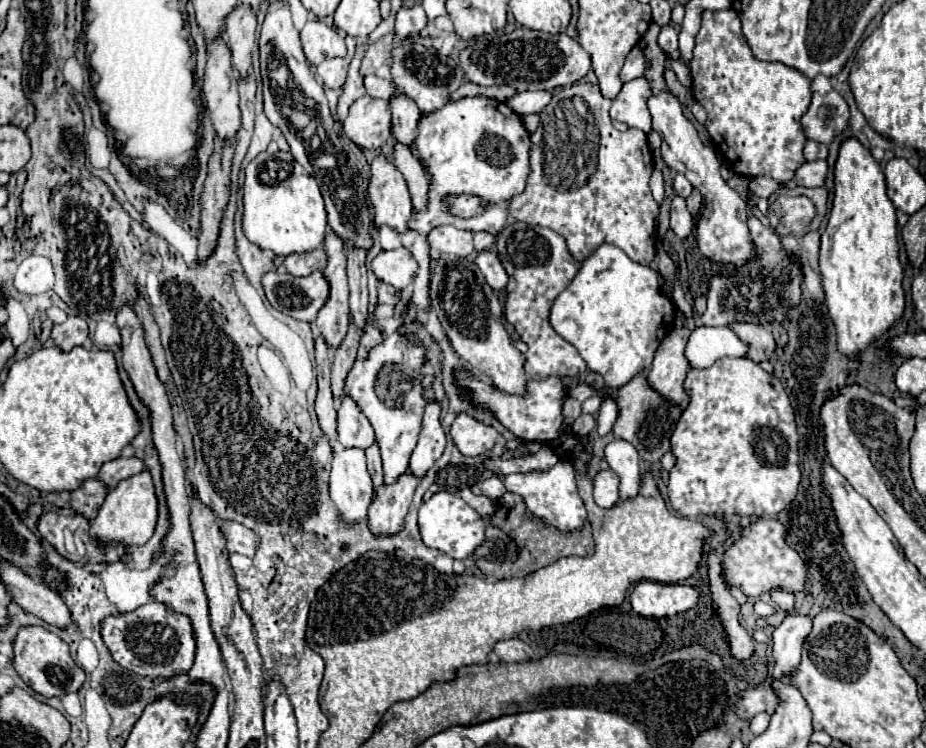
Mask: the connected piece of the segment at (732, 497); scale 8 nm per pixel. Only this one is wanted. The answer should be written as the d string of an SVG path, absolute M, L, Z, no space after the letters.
M723 357L719 359L713 367L707 369L691 369L685 379L685 387L691 393L689 407L683 411L673 435L671 435L671 451L677 457L675 467L669 473L669 501L671 507L681 513L683 517L699 517L699 515L777 515L783 511L791 499L795 499L795 491L801 481L799 473L799 455L797 455L797 425L795 425L795 413L791 411L791 401L783 389L783 385L769 373L761 369L759 363L753 363L747 357L733 359L733 357Z

